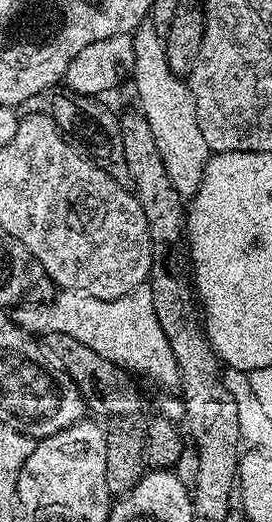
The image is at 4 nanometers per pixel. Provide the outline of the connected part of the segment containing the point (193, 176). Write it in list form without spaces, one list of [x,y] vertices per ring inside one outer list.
[[[138,26],[131,37],[135,48],[131,83],[133,82],[134,88],[137,89],[137,98],[141,101],[140,113],[144,114],[151,128],[151,136],[155,136],[155,148],[159,148],[163,168],[167,168],[167,176],[171,184],[175,184],[175,192],[192,196],[199,188],[205,165],[211,157],[207,140],[203,140],[203,132],[199,132],[195,96],[188,81],[171,72],[167,64],[164,41],[155,34],[152,26]]]

